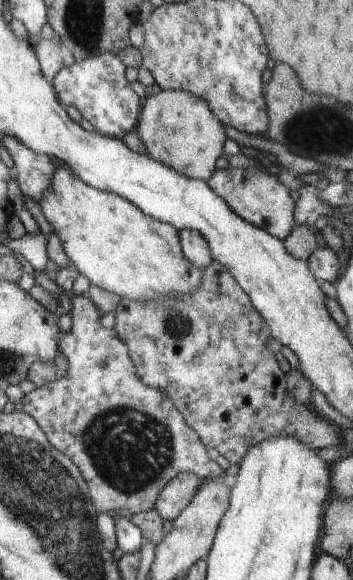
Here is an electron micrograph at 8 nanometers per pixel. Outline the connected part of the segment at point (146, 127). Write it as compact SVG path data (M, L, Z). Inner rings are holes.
M162 90L157 94L148 93L144 100L136 130L146 154L185 177L207 182L216 171L215 163L224 154L223 145L227 140L219 118L211 113L203 99L187 91Z

